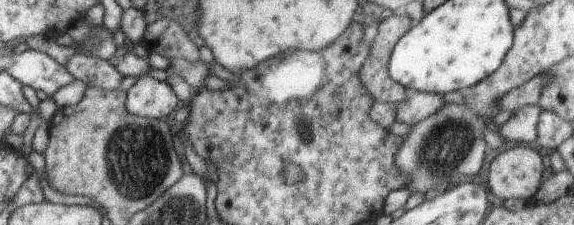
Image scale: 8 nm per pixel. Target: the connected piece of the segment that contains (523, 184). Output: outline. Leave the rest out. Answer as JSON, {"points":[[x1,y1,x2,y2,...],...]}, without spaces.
{"points":[[518,144,498,154,489,168,489,192,501,200,529,200,539,190,543,159,537,150]]}

